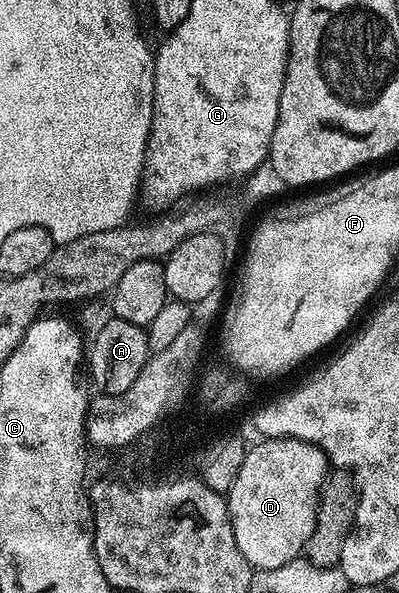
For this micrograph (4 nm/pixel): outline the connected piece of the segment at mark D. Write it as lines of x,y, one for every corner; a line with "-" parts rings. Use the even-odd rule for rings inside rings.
261,438
244,452
242,469
226,493
234,541
254,569
272,570
301,558
316,524
316,506
330,464
320,447
301,439

